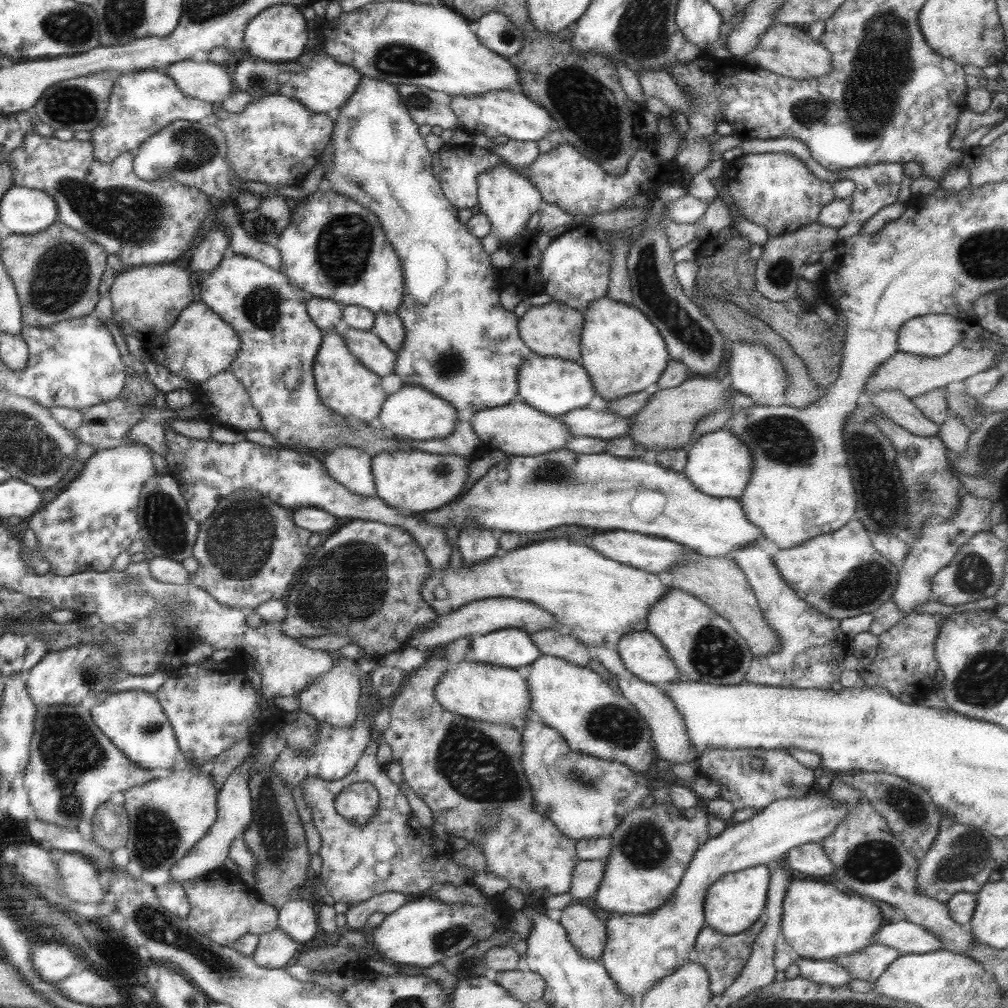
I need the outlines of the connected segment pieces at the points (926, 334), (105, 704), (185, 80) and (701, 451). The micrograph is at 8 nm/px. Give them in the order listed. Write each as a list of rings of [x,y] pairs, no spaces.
[[[928,314],[904,322],[898,334],[898,352],[936,358],[965,338],[960,318],[950,314]]]
[[[127,691],[104,696],[92,707],[91,718],[112,744],[140,768],[156,770],[182,764],[183,757],[172,725],[164,715],[163,706],[152,694]]]
[[[204,59],[201,63],[178,61],[168,67],[168,76],[179,87],[180,92],[190,98],[222,104],[235,93],[232,72],[226,72],[224,66],[210,63]]]
[[[720,430],[699,436],[687,446],[687,461],[683,470],[686,478],[702,494],[716,498],[735,498],[742,496],[752,474],[753,460],[748,447],[731,430]]]

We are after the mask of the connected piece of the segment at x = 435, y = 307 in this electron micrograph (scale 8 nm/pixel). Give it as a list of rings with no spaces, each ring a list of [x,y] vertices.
[[[361,78],[360,84],[356,87],[356,92],[347,100],[347,102],[338,110],[333,117],[334,126],[331,134],[331,157],[326,168],[323,168],[322,174],[323,185],[327,190],[333,190],[338,194],[343,194],[352,201],[359,203],[360,206],[372,212],[376,216],[378,223],[381,225],[386,239],[392,245],[397,257],[400,259],[403,276],[405,293],[396,314],[401,318],[404,325],[404,343],[397,351],[397,357],[394,367],[394,373],[400,376],[404,385],[416,385],[433,392],[446,402],[449,402],[455,409],[479,411],[499,406],[504,406],[511,401],[518,399],[518,373],[520,367],[528,362],[534,356],[532,350],[524,345],[520,339],[518,321],[519,317],[513,312],[506,310],[500,304],[500,288],[498,283],[502,271],[492,266],[490,255],[484,251],[481,239],[472,235],[466,225],[460,222],[457,217],[458,209],[448,201],[444,196],[439,179],[436,178],[431,160],[432,154],[428,151],[424,137],[418,131],[418,125],[412,120],[407,106],[404,106],[403,100],[400,98],[399,89],[396,84],[374,80],[373,78]]]

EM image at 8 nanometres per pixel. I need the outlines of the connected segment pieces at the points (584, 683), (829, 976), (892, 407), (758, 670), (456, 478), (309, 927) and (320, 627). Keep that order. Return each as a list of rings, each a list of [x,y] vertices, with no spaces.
[[[542,654],[529,666],[528,693],[531,714],[535,719],[558,731],[576,753],[620,762],[648,779],[654,777],[652,760],[656,752],[650,729],[620,690],[612,690],[607,677],[587,666]]]
[[[794,956],[794,962],[800,970],[799,976],[806,978],[816,984],[824,984],[833,987],[847,986],[851,980],[848,970],[832,961],[821,961],[816,959]]]
[[[884,390],[872,393],[871,403],[892,422],[921,437],[938,437],[939,426],[924,416],[923,412],[900,391]]]
[[[757,542],[743,546],[731,558],[744,571],[766,622],[779,638],[779,649],[766,656],[753,657],[745,682],[772,687],[830,690],[845,668],[844,658],[852,643],[851,638],[842,632],[840,621],[822,614],[800,598],[782,578],[773,562],[773,556],[762,550]]]
[[[424,451],[391,452],[372,456],[376,494],[400,514],[421,514],[446,506],[462,492],[468,478],[472,456],[437,455]]]
[[[290,898],[283,902],[277,916],[277,928],[286,932],[299,945],[312,940],[318,932],[312,903],[300,898]]]
[[[360,520],[350,522],[331,535],[308,562],[299,566],[293,578],[285,605],[286,616],[280,621],[280,630],[290,638],[303,639],[328,634],[349,636],[363,654],[377,661],[389,652],[408,646],[415,630],[437,619],[436,611],[422,598],[421,588],[433,571],[422,547],[412,533],[399,526]]]

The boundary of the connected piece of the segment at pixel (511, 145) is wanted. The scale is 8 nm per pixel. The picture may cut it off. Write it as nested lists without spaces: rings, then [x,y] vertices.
[[[478,134],[473,136],[473,142],[480,148],[487,148],[499,156],[508,166],[515,166],[515,168],[531,165],[540,156],[538,145],[534,141],[513,142],[510,139],[506,144],[495,145],[493,139],[484,134]]]

